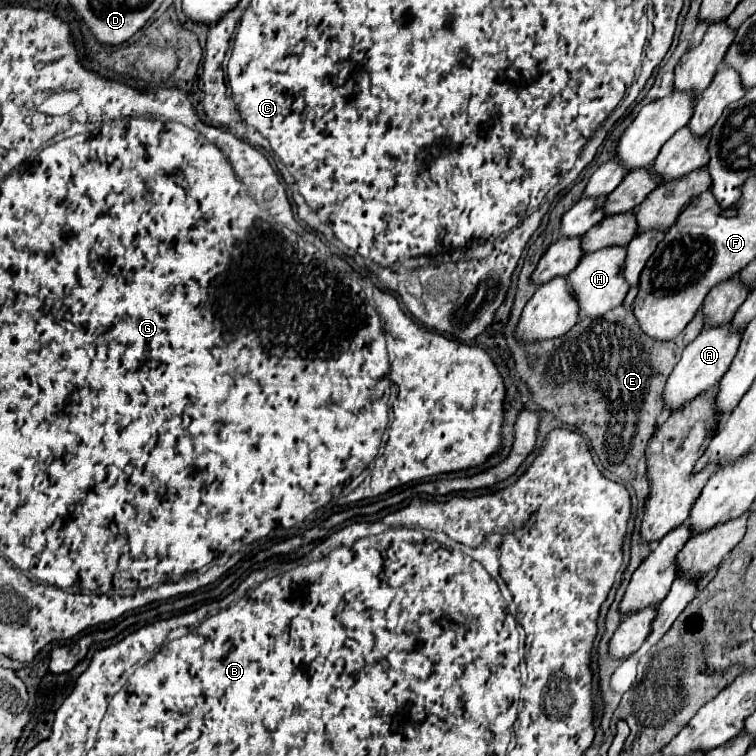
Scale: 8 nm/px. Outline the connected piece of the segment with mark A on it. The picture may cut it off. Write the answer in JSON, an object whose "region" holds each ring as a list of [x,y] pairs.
{"region":[[[730,323],[726,325],[710,325],[700,331],[700,335],[684,349],[682,359],[674,367],[674,371],[668,377],[666,391],[664,391],[664,403],[672,409],[680,407],[684,401],[694,399],[702,391],[714,389],[726,369],[730,367],[730,361],[734,359],[734,353],[738,353],[738,341],[742,339],[742,331],[730,333]]]}

